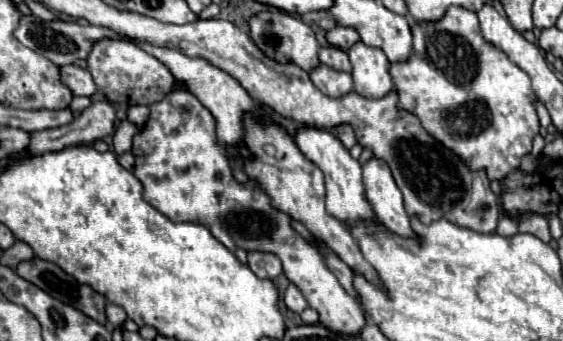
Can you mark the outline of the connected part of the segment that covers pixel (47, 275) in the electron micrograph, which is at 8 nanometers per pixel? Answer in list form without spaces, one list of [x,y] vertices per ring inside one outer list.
[[[34,257],[32,261],[20,263],[16,267],[16,273],[22,279],[44,289],[48,295],[56,297],[58,301],[72,305],[74,309],[82,311],[86,317],[106,325],[106,297],[96,293],[88,285],[80,285],[72,275],[64,273],[58,265]]]

